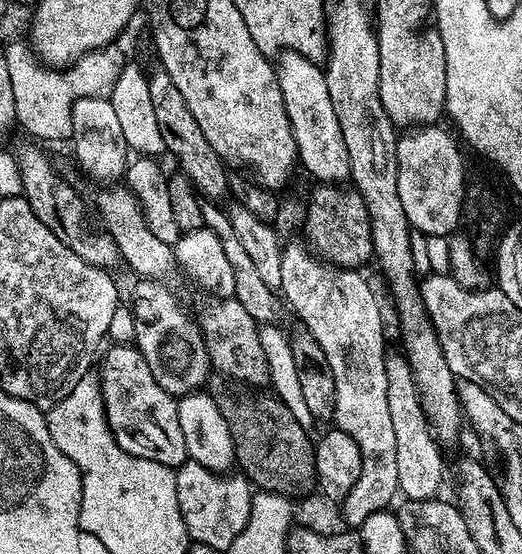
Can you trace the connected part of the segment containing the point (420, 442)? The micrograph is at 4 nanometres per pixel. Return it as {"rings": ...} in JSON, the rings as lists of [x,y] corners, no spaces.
{"rings":[[[402,354],[387,355],[387,392],[389,393],[389,417],[393,417],[393,433],[397,433],[397,481],[399,491],[407,494],[408,500],[433,499],[440,494],[439,486],[443,483],[443,455],[441,444],[435,438],[431,424],[427,421],[427,415],[423,406],[419,403],[419,390],[415,388],[415,375],[411,371],[410,364]]]}

